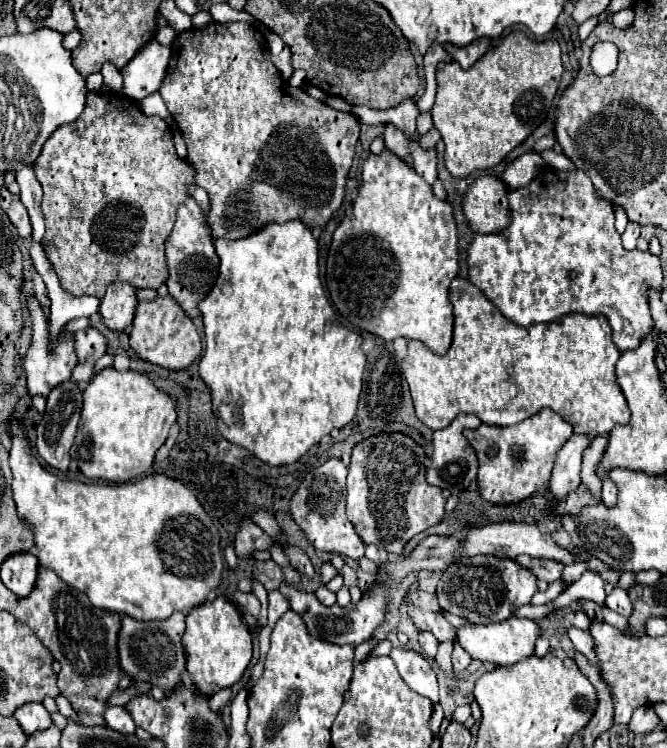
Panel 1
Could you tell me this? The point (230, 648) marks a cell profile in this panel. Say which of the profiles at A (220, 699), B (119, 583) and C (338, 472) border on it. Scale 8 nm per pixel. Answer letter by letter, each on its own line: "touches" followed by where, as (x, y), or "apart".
A: touches (219, 690)
B: touches (196, 605)
C: apart

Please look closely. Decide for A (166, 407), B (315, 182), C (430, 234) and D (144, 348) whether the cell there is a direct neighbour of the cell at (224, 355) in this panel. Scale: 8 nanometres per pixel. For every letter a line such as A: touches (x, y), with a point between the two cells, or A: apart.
A: apart
B: touches (265, 225)
C: touches (330, 300)
D: touches (203, 349)

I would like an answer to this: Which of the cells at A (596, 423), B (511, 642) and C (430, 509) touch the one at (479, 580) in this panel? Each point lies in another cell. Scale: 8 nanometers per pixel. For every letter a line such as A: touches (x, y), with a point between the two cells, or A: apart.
A: apart
B: touches (491, 623)
C: apart

